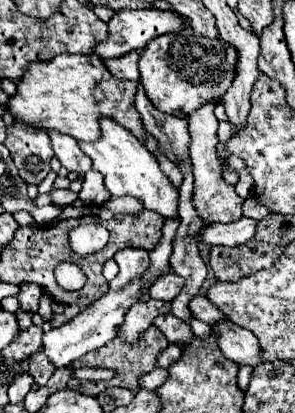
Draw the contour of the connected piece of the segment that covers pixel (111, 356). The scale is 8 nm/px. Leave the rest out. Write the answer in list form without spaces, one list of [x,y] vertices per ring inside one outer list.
[[[150,325],[150,327],[140,335],[140,341],[136,341],[136,343],[126,343],[126,341],[120,341],[120,339],[116,337],[114,341],[106,343],[104,347],[100,347],[100,349],[96,349],[96,351],[90,351],[90,353],[86,353],[82,359],[78,359],[78,361],[72,363],[72,367],[110,367],[110,369],[116,371],[116,377],[110,379],[110,381],[98,381],[98,383],[72,379],[72,381],[68,381],[68,387],[74,389],[74,391],[80,391],[80,393],[84,393],[84,395],[90,395],[90,397],[96,397],[98,393],[102,393],[102,391],[108,389],[108,387],[126,387],[126,389],[130,389],[130,391],[136,391],[136,389],[140,387],[140,381],[138,381],[140,375],[144,375],[144,373],[148,373],[148,371],[152,371],[152,369],[156,367],[156,357],[158,357],[166,347],[168,347],[168,339],[166,339],[166,337],[162,335],[162,331],[160,331],[158,327],[154,327],[154,325]]]

